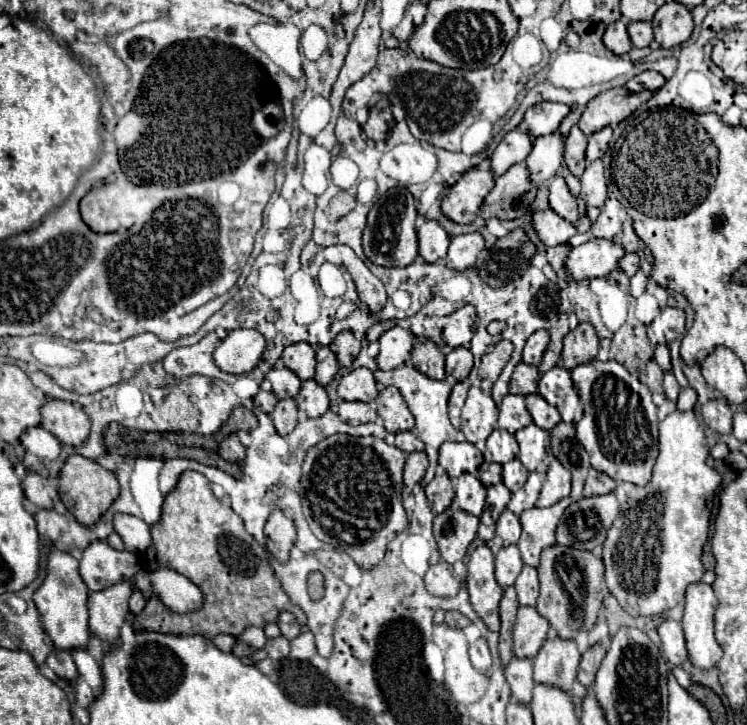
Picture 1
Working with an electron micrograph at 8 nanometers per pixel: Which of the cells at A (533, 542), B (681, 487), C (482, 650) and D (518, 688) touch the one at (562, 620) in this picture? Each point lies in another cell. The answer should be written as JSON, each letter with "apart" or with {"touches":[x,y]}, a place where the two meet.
{"A":{"touches":[542,551]},"B":{"touches":[604,571]},"C":"apart","D":"apart"}

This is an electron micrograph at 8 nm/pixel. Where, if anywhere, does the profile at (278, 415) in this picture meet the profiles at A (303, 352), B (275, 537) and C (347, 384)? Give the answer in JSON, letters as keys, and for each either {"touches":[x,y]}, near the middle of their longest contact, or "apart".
{"A":"apart","B":"apart","C":"apart"}

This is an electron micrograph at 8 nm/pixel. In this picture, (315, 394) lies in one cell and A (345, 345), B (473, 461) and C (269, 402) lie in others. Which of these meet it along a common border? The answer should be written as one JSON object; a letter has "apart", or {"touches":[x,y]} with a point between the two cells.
{"A":"apart","B":"apart","C":"apart"}

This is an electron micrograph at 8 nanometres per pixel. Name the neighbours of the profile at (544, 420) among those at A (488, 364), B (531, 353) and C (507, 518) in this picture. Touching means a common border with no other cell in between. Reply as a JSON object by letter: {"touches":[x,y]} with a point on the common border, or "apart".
{"A":"apart","B":"apart","C":"apart"}

